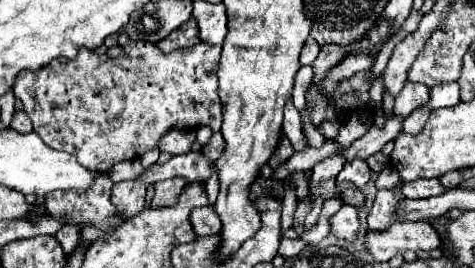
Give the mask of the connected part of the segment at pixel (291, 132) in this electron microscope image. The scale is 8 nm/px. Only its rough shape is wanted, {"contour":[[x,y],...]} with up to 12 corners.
{"contour":[[291,99],[285,103],[283,131],[295,151],[301,145],[301,115]]}

